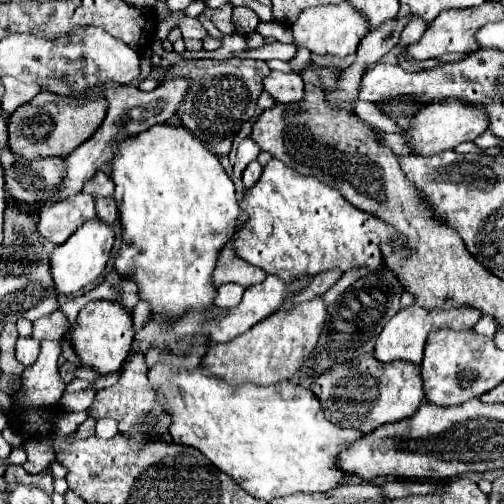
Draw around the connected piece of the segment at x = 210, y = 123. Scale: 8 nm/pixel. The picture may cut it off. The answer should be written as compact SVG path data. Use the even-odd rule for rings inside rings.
M188 60L170 66L168 72L160 72L160 80L166 76L186 76L194 80L188 96L178 108L178 118L198 140L202 140L216 156L228 154L234 136L240 126L256 112L256 100L262 92L262 80L270 74L266 62L258 60Z

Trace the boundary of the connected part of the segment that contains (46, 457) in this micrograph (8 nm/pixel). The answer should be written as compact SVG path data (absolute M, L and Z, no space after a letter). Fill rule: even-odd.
M30 438L24 448L28 452L28 460L22 464L22 468L28 470L28 474L38 474L54 462L54 448L50 438Z

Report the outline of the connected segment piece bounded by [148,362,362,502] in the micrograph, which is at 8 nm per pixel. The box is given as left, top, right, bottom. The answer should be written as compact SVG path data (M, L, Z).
M160 362L150 368L148 378L156 388L162 388L166 396L164 406L172 416L170 434L174 442L200 450L212 460L214 466L232 476L254 498L270 502L296 492L328 492L350 480L350 474L338 468L338 456L342 450L350 448L354 440L362 438L362 432L344 430L326 420L312 390L296 386L288 380L282 380L276 386L242 384L240 388L232 388L218 378L204 376L198 368L192 372L180 372L170 362Z

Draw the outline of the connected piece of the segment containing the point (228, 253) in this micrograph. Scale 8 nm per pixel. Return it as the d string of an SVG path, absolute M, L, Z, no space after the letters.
M226 244L222 248L222 252L218 254L218 262L216 262L216 268L212 272L214 286L222 286L226 282L236 282L236 284L242 284L244 288L248 288L252 284L262 282L264 278L266 278L266 272L262 268L248 264L246 260L240 260L234 254L230 244Z

